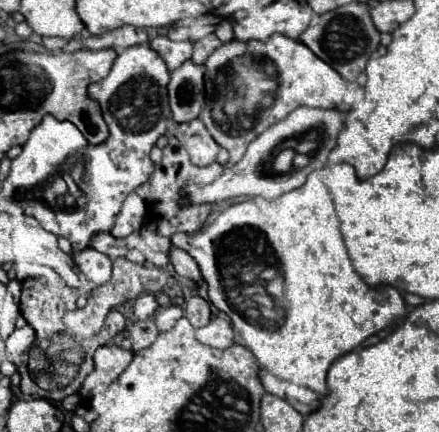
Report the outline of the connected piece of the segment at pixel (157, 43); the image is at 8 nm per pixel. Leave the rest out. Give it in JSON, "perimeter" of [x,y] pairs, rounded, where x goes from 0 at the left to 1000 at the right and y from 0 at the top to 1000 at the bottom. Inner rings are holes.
{"perimeter":[[[355,83],[342,106],[374,134],[383,162],[401,162],[437,130],[437,97],[396,97],[383,83]]]}

